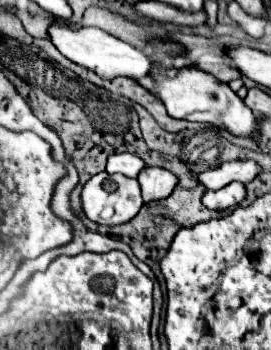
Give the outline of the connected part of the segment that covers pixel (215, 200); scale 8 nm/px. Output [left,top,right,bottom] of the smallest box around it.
[203,182,247,210]

